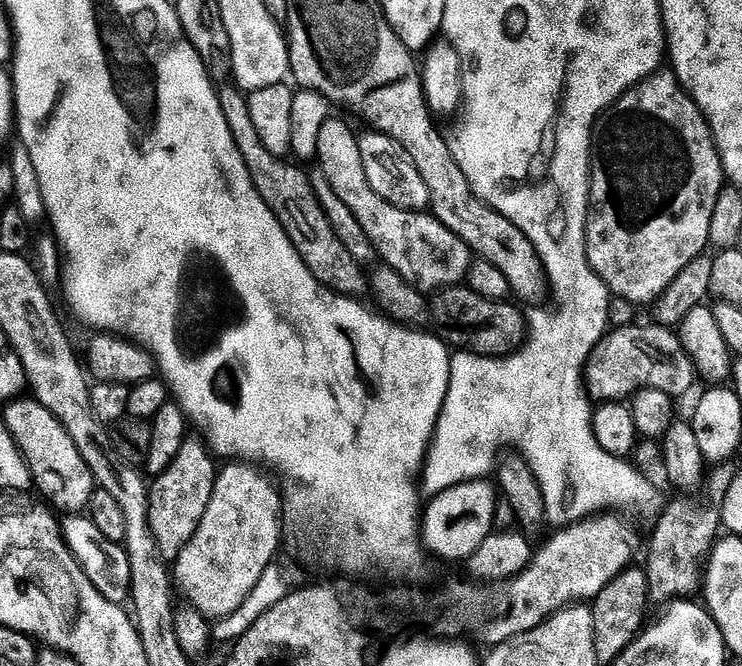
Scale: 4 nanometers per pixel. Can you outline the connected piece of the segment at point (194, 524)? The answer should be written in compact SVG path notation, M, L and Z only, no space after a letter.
M185 439L182 450L178 450L178 458L174 458L167 470L155 477L156 485L153 483L150 488L150 524L159 553L164 558L179 556L190 538L194 538L202 522L202 514L206 514L206 506L210 506L210 494L214 494L218 464L212 461L202 441L192 439Z

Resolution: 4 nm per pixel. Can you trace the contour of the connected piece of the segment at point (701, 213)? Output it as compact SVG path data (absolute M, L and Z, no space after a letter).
M671 70L654 72L641 84L633 86L612 105L603 124L604 133L601 136L599 133L594 144L592 185L588 187L588 261L613 297L628 299L632 304L643 306L651 300L660 300L675 279L709 247L710 218L714 218L714 206L718 206L718 194L726 186L724 164L720 161L720 151L716 149L716 140L712 137L704 111L692 101L691 94L681 86L675 72Z

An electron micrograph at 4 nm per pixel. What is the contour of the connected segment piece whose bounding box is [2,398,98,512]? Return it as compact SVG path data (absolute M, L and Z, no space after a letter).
M16 398L5 403L2 423L10 430L16 440L16 446L24 453L24 460L32 471L35 487L40 487L47 501L53 500L64 512L80 512L92 503L92 493L98 485L90 466L86 466L86 458L74 446L74 438L58 422L58 418L46 406L42 406L35 398Z

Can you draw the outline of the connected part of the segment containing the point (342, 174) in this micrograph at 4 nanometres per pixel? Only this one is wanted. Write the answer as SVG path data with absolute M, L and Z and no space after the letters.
M335 118L325 121L318 133L316 155L318 166L326 170L326 178L330 178L330 186L334 186L334 194L338 194L338 198L342 198L346 206L350 206L354 218L362 222L362 230L366 234L369 245L384 259L381 261L387 267L395 269L407 284L411 284L413 288L419 288L421 293L435 294L441 288L451 288L467 281L468 271L471 270L474 259L472 249L466 246L466 242L462 242L462 238L458 238L458 234L454 234L443 222L427 211L408 212L404 208L386 202L372 189L366 178L366 170L362 166L362 154L357 133L352 133L352 128L346 121L335 120Z

